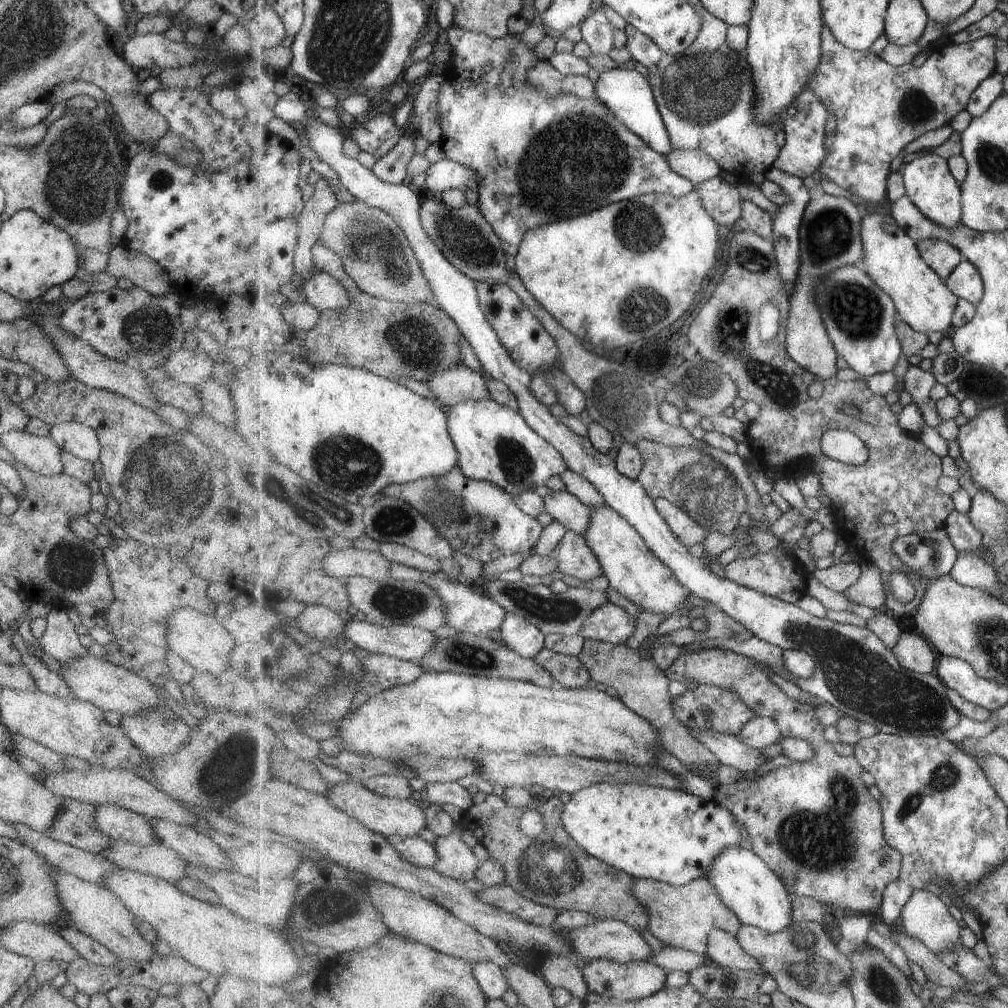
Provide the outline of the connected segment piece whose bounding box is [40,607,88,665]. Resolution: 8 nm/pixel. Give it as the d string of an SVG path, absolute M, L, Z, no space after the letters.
M51 607L45 621L46 628L40 644L53 660L62 665L71 658L88 654L86 648L79 643L79 636L65 609Z

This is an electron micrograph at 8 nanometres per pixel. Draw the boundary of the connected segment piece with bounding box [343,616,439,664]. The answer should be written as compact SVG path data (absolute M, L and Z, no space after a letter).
M361 616L348 618L343 636L369 653L393 656L419 664L439 638L415 626L377 626Z

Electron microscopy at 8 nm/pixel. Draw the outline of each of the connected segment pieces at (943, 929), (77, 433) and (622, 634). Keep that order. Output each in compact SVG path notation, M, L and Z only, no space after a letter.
M915 890L913 896L905 909L903 915L898 921L898 927L901 931L911 938L921 940L933 954L941 956L941 952L945 954L947 950L953 950L955 946L961 944L961 924L955 920L955 916L949 912L947 904L933 892L929 890Z
M75 422L59 423L49 428L48 438L72 456L97 465L100 445L91 428Z
M615 604L599 606L599 610L593 610L593 614L587 618L582 636L613 645L625 645L635 628L637 620L627 610Z

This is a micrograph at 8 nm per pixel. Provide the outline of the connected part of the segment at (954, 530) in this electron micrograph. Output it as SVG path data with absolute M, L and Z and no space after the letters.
M955 510L948 518L945 530L955 544L958 554L977 552L979 556L983 556L983 532L973 524L968 514Z

